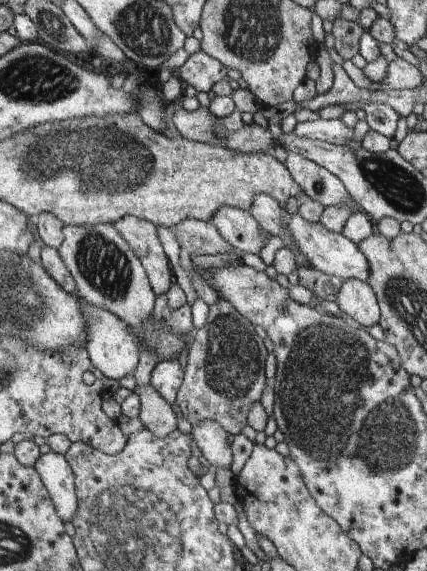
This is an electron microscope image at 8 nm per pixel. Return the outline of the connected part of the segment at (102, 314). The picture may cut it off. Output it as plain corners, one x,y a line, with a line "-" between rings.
78,296
84,305
84,315
88,319
88,339
85,341
86,351
94,367
97,367
106,377
120,379
137,369
140,361
142,341
138,339
130,325
120,319
114,312
106,308
91,304
86,299

